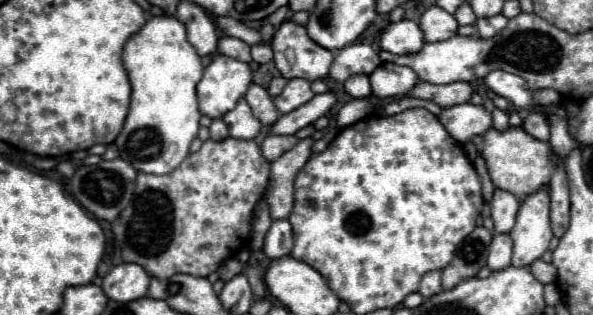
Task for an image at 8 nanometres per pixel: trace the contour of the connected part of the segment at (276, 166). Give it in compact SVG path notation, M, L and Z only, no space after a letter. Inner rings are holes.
M301 139L291 151L271 163L271 187L265 195L271 207L271 219L287 219L293 209L293 183L301 167L311 157L313 139Z

